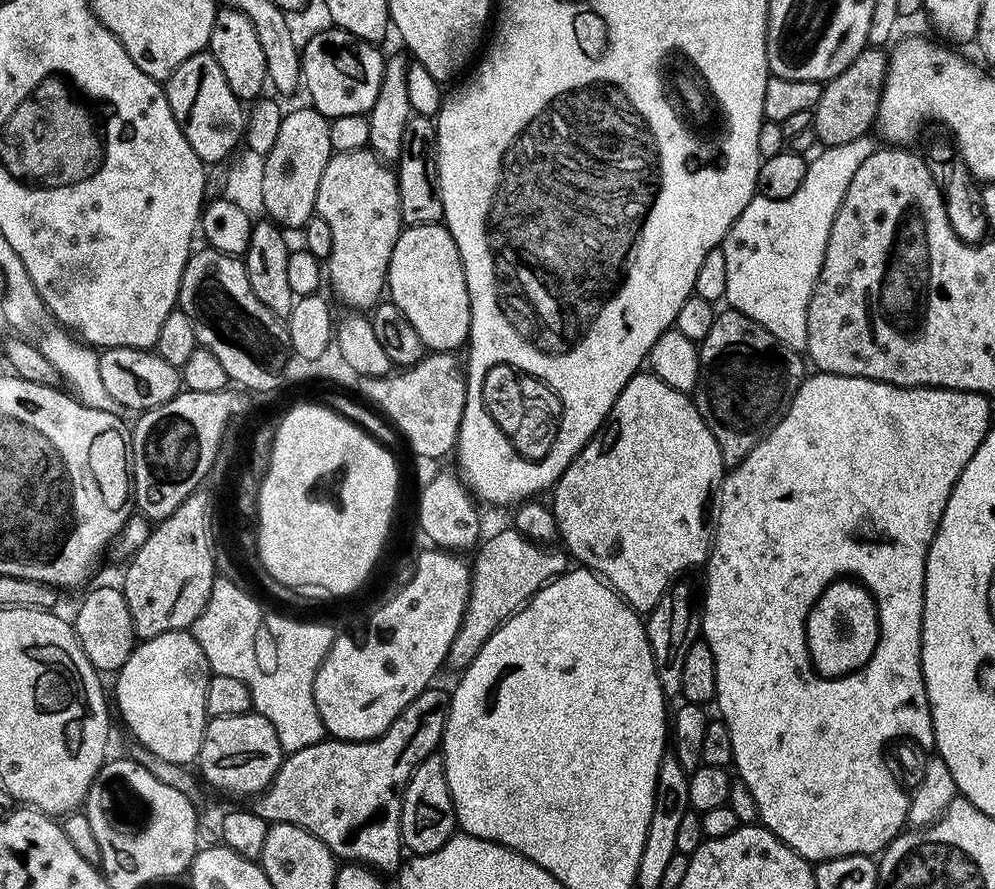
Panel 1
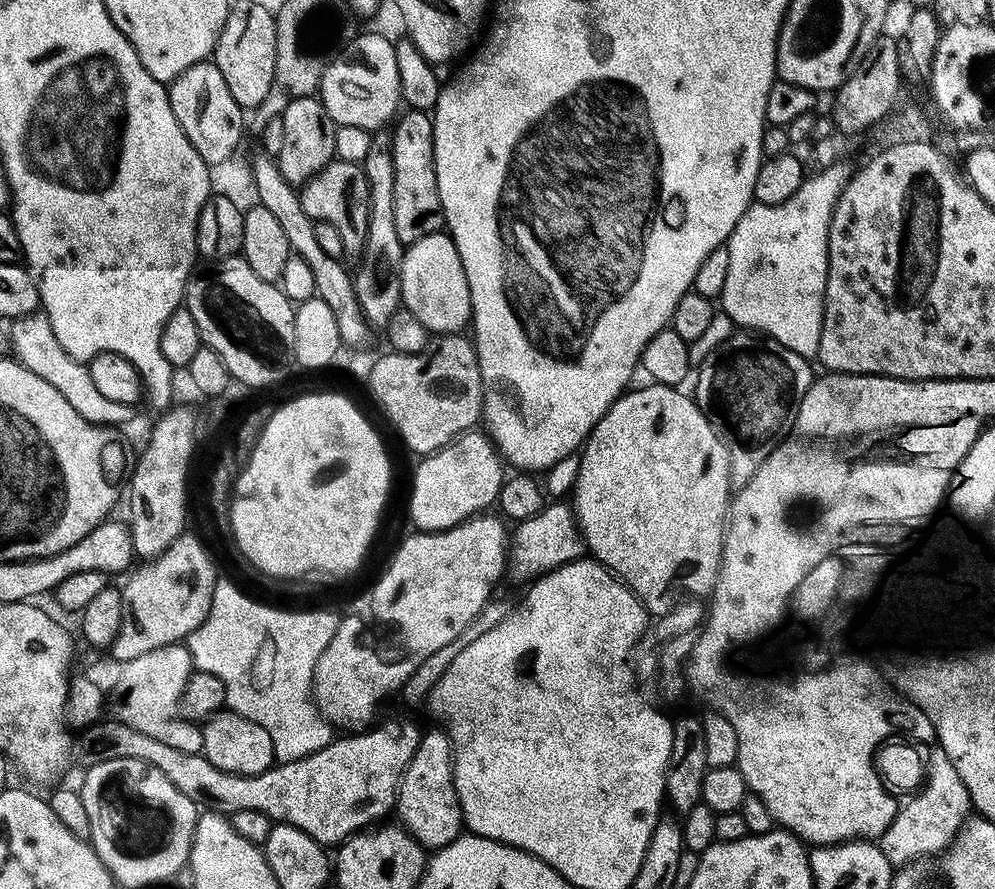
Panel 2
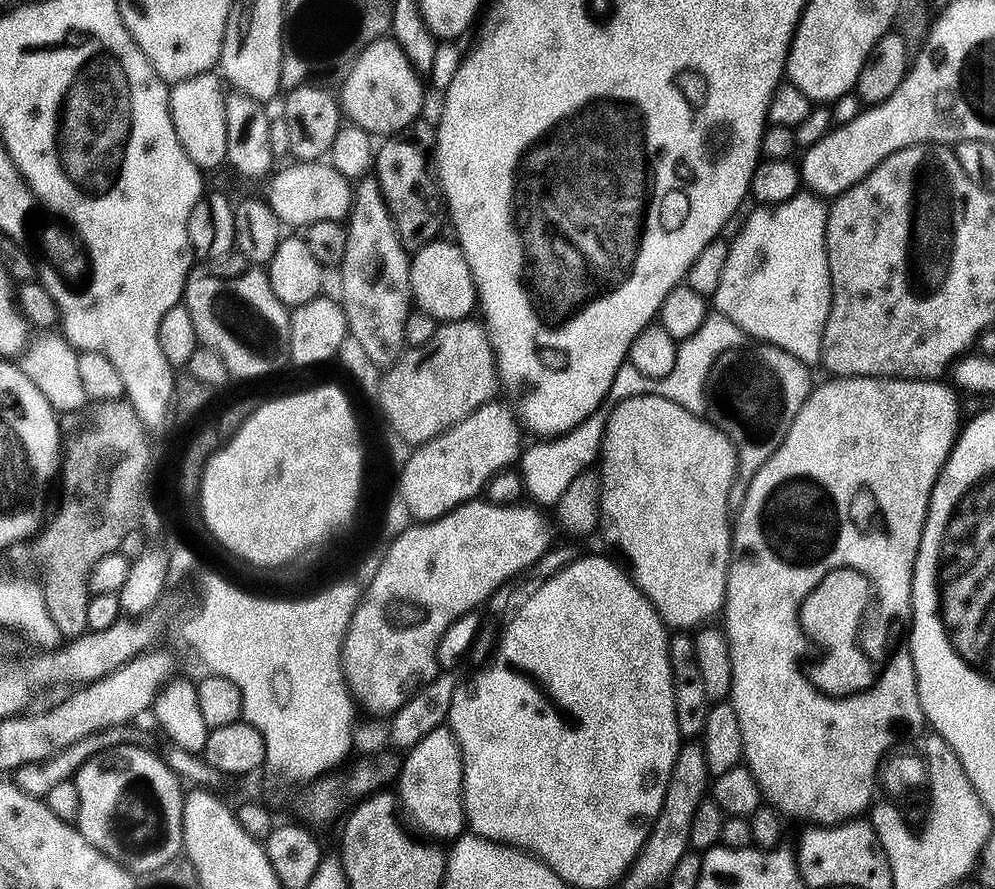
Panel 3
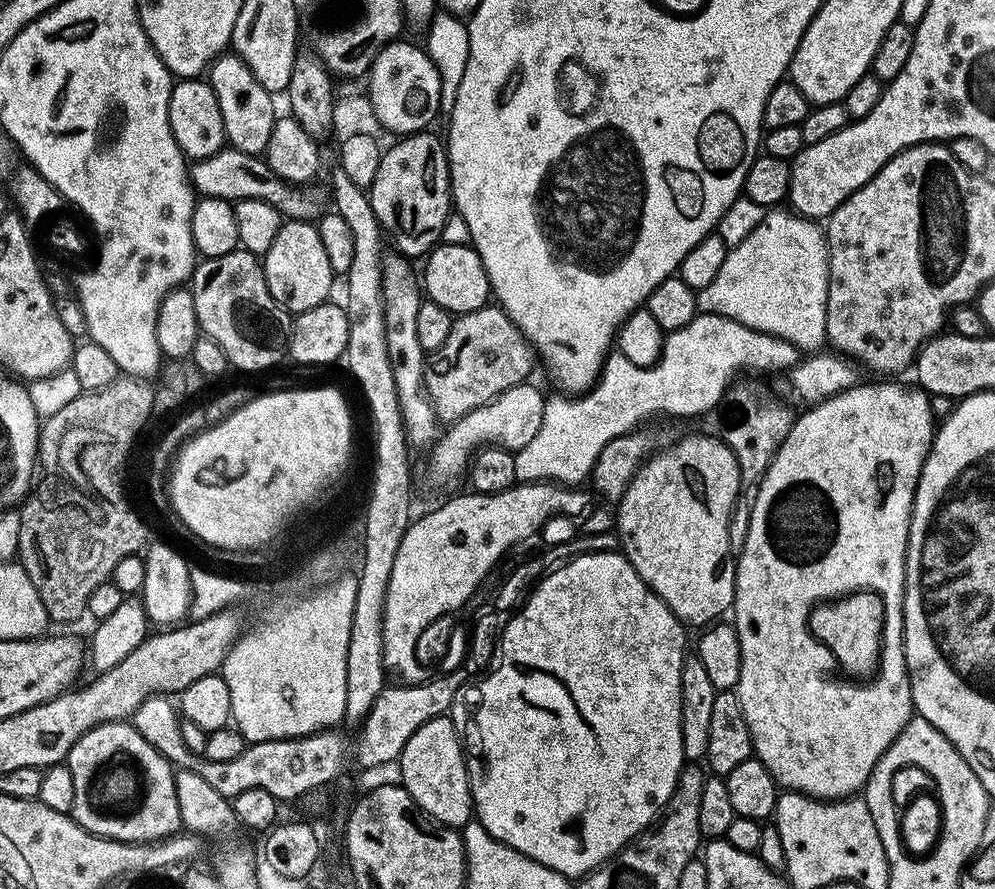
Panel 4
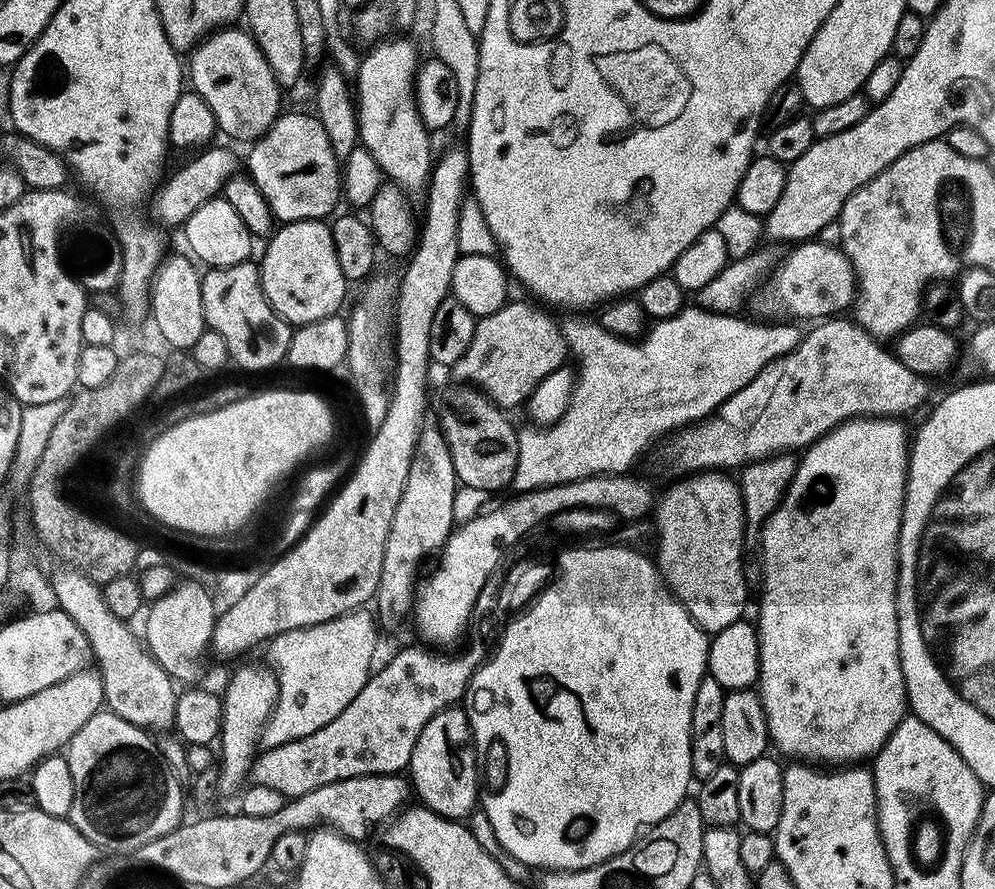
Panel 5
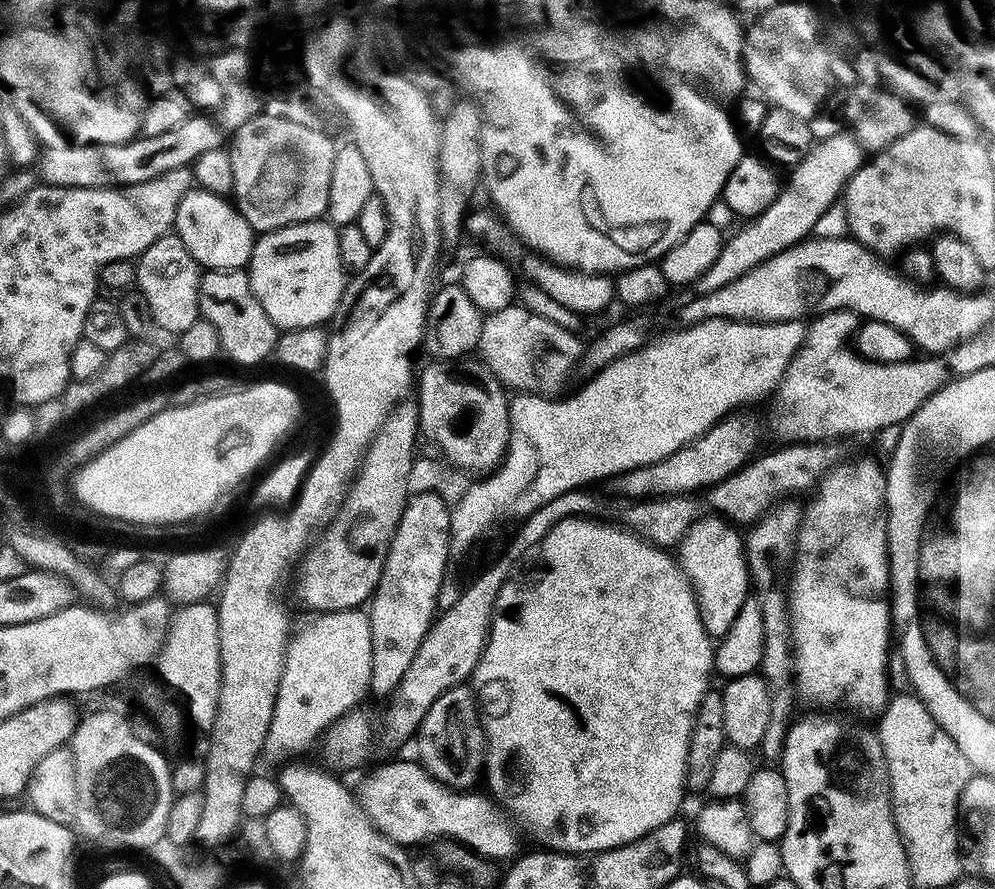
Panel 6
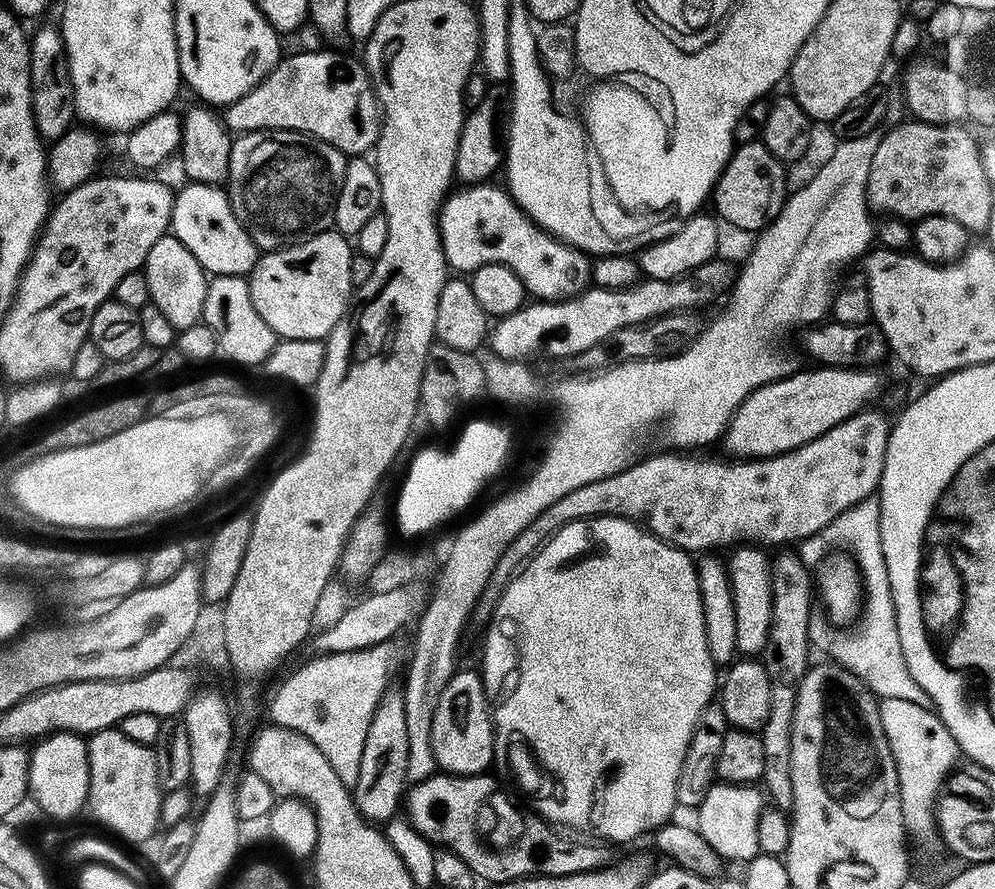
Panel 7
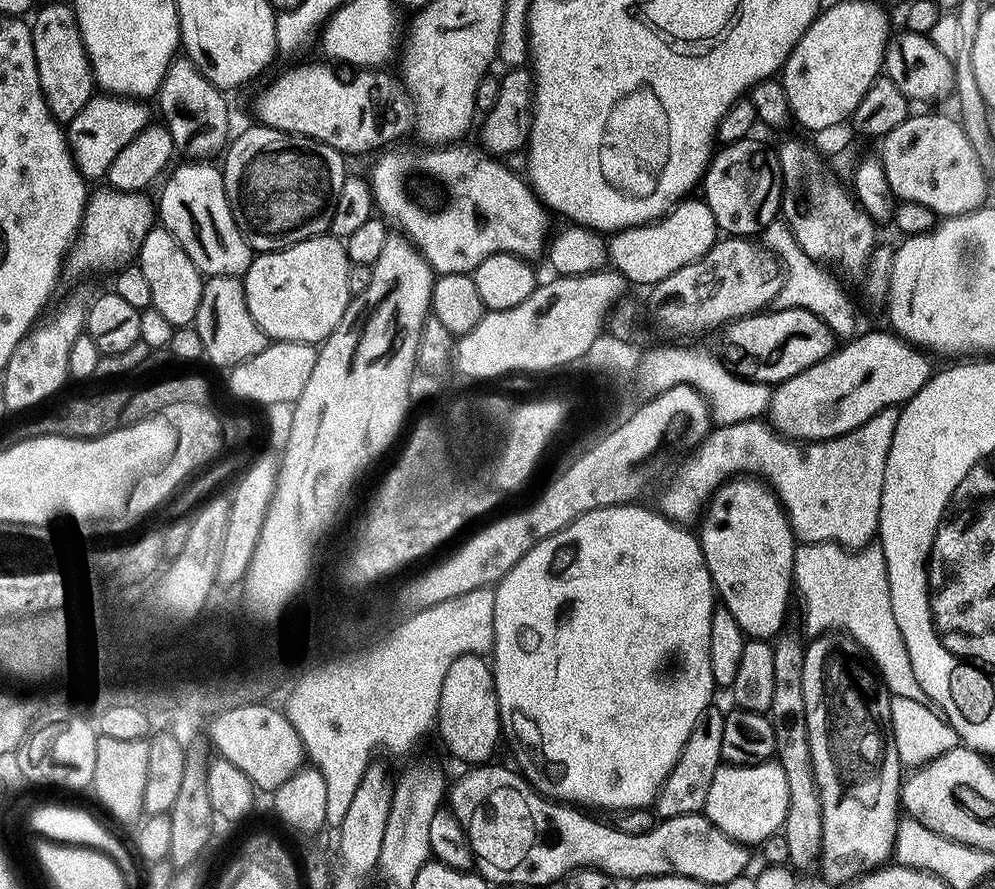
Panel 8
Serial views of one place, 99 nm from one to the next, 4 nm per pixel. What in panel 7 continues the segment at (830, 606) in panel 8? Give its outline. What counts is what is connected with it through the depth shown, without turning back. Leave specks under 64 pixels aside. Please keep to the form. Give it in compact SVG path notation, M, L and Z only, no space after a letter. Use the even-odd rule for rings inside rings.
M869 498L858 502L850 510L838 514L834 522L830 522L825 528L798 544L798 555L802 562L809 566L819 565L829 550L843 550L856 561L864 582L864 603L858 623L847 630L838 630L837 625L824 618L813 619L808 631L809 645L813 649L825 648L826 651L833 652L836 655L833 657L845 668L849 668L880 700L903 698L917 706L932 708L930 694L926 694L926 690L922 690L922 686L914 682L914 674L910 674L906 658L902 654L894 594L890 586L890 570L886 570L886 554L882 550L879 499Z

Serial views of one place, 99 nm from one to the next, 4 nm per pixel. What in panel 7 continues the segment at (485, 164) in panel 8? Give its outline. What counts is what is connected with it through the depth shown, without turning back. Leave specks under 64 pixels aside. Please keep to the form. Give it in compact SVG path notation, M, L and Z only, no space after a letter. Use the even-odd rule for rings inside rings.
M481 182L461 187L461 192L453 191L445 199L439 213L440 245L444 248L444 258L449 269L460 274L471 274L483 264L501 264L519 278L529 297L541 300L562 300L577 295L589 283L590 260L585 253L576 251L557 236L551 236L529 218L512 200L512 195L503 187L495 188L495 183Z

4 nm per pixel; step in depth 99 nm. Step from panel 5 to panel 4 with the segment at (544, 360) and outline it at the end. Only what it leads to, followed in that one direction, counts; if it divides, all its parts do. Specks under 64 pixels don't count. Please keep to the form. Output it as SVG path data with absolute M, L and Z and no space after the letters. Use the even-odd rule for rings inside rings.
M485 306L453 319L450 338L427 357L425 390L439 419L455 422L515 384L525 383L531 377L532 360L534 364L534 349L518 326L498 306Z

